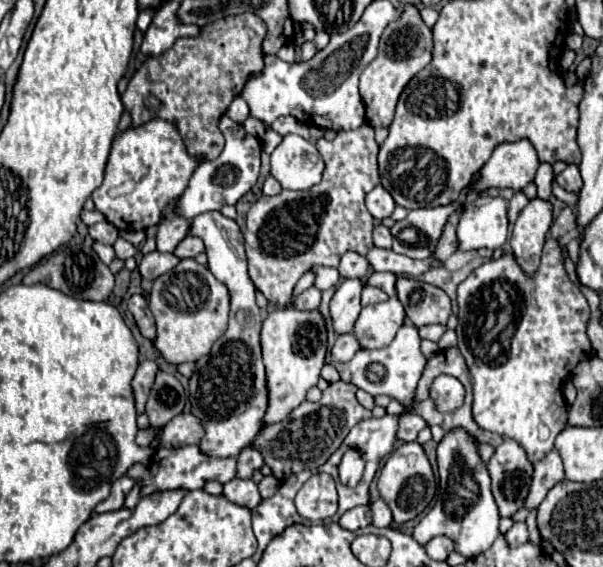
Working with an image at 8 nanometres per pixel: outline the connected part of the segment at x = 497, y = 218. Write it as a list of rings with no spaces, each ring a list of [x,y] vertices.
[[[480,195],[470,201],[458,223],[458,249],[498,249],[508,241],[508,201],[504,197]]]

